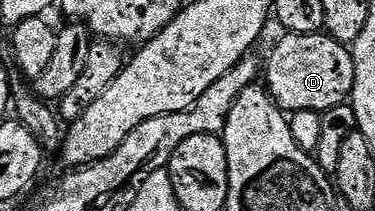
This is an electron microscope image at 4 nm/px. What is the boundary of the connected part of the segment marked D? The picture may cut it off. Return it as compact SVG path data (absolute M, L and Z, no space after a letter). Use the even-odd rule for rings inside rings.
M327 32L290 34L277 42L273 55L263 66L263 82L274 102L286 112L330 110L350 101L355 84L352 49L336 42Z

